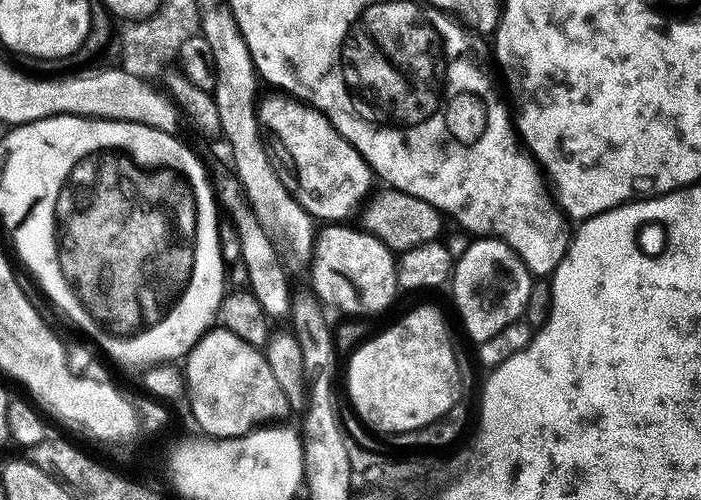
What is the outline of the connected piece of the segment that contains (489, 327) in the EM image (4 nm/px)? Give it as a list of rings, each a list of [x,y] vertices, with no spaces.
[[[476,238],[473,241],[461,256],[459,253],[455,257],[450,289],[456,312],[469,338],[473,345],[479,346],[486,338],[494,338],[498,330],[506,330],[506,326],[525,315],[534,277],[504,240]]]

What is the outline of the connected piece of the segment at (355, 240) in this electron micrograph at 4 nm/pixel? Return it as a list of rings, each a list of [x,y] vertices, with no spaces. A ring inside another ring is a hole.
[[[332,222],[321,227],[318,232],[317,246],[313,249],[312,263],[314,262],[314,289],[329,309],[337,308],[340,314],[351,314],[356,318],[371,317],[371,312],[380,312],[392,304],[392,299],[398,293],[396,283],[397,257],[376,236],[361,230],[359,227],[347,228],[344,222]]]

